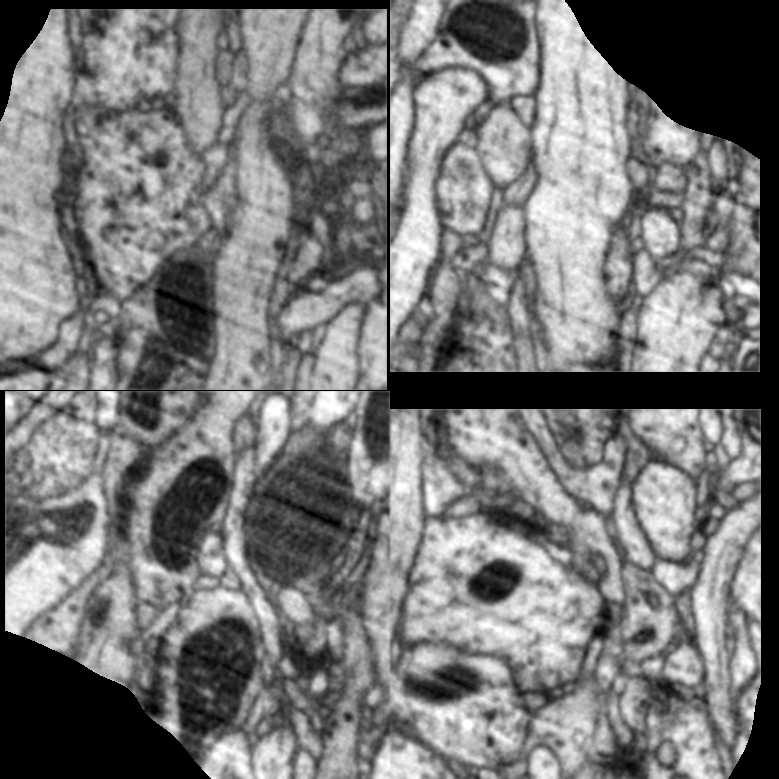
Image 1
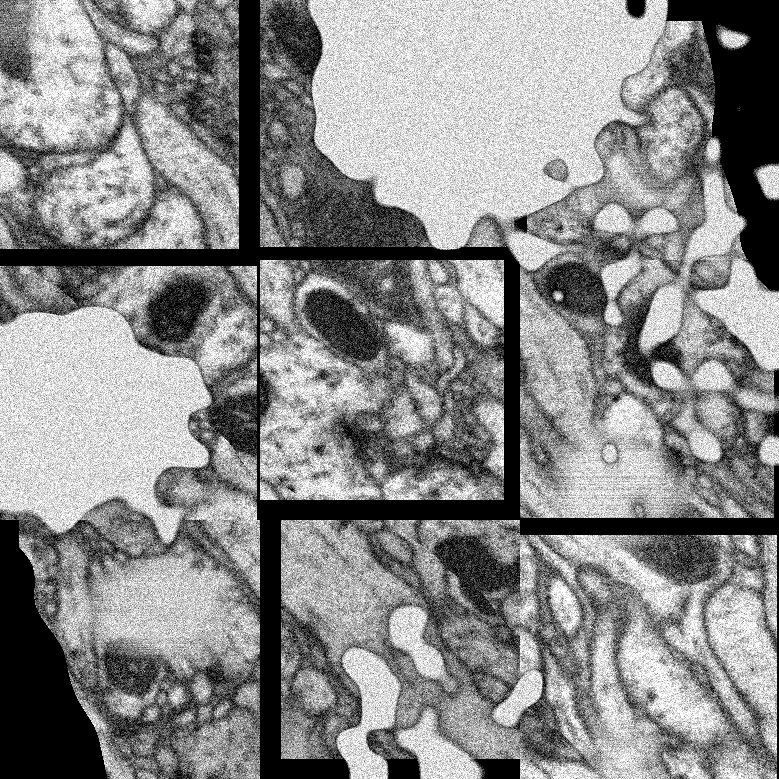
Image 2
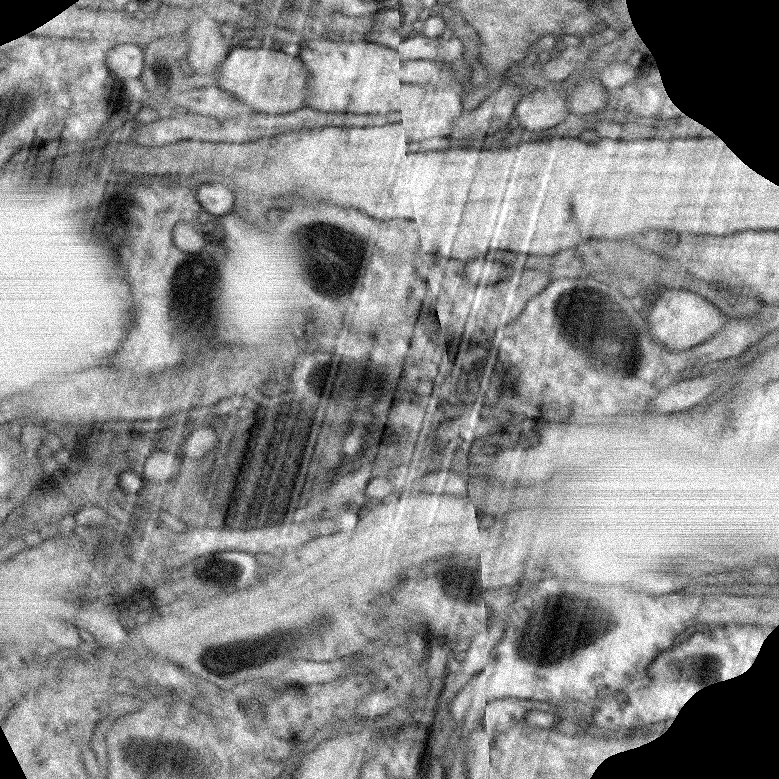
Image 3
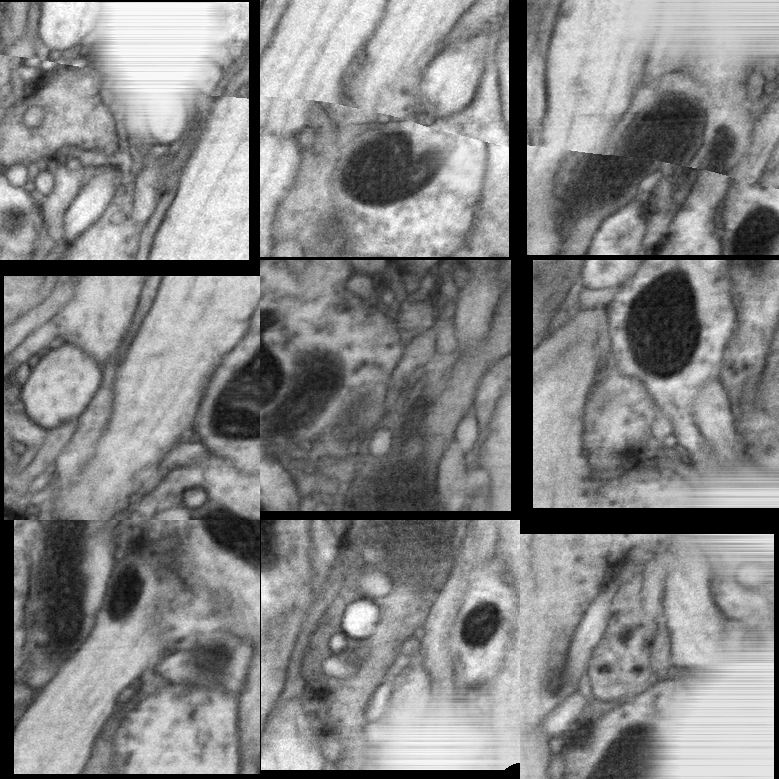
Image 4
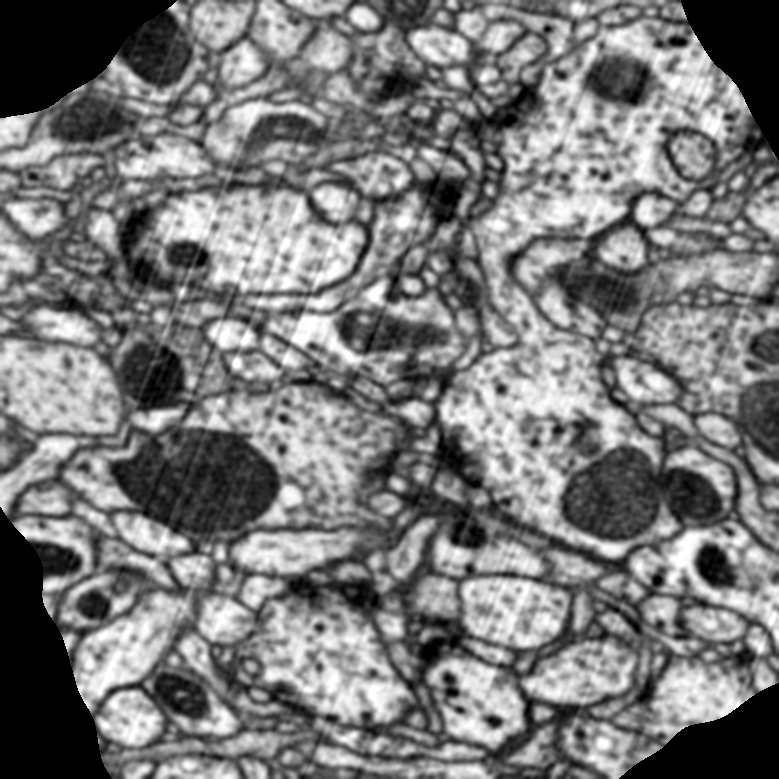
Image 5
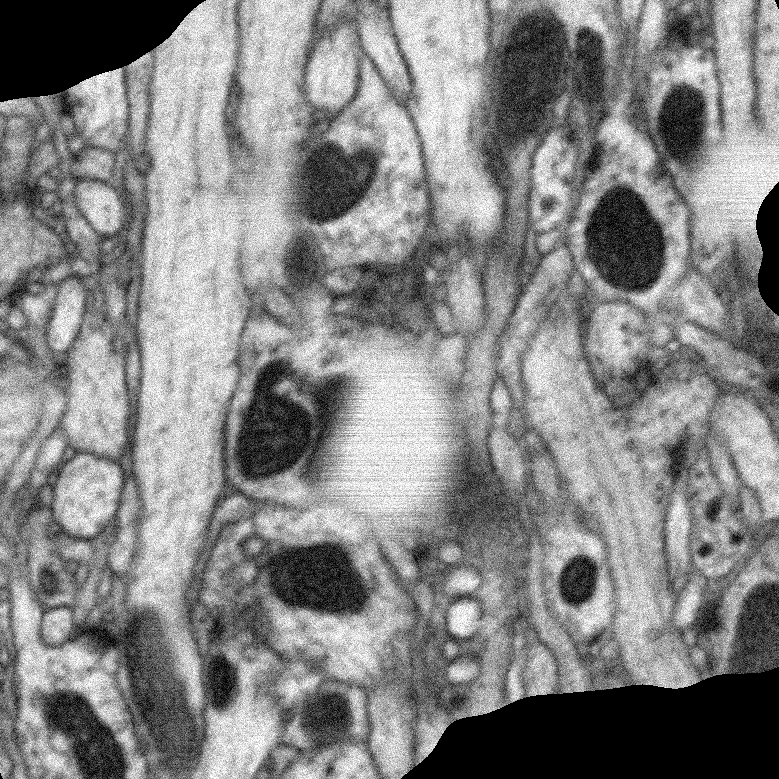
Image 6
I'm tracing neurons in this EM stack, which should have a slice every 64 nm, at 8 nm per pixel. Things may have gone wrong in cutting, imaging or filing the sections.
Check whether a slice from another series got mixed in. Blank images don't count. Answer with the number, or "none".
5

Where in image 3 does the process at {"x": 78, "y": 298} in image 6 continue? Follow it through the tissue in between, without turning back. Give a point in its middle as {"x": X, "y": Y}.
{"x": 435, "y": 73}

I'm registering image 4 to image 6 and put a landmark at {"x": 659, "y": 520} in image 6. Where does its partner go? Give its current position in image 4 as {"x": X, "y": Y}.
{"x": 572, "y": 624}

